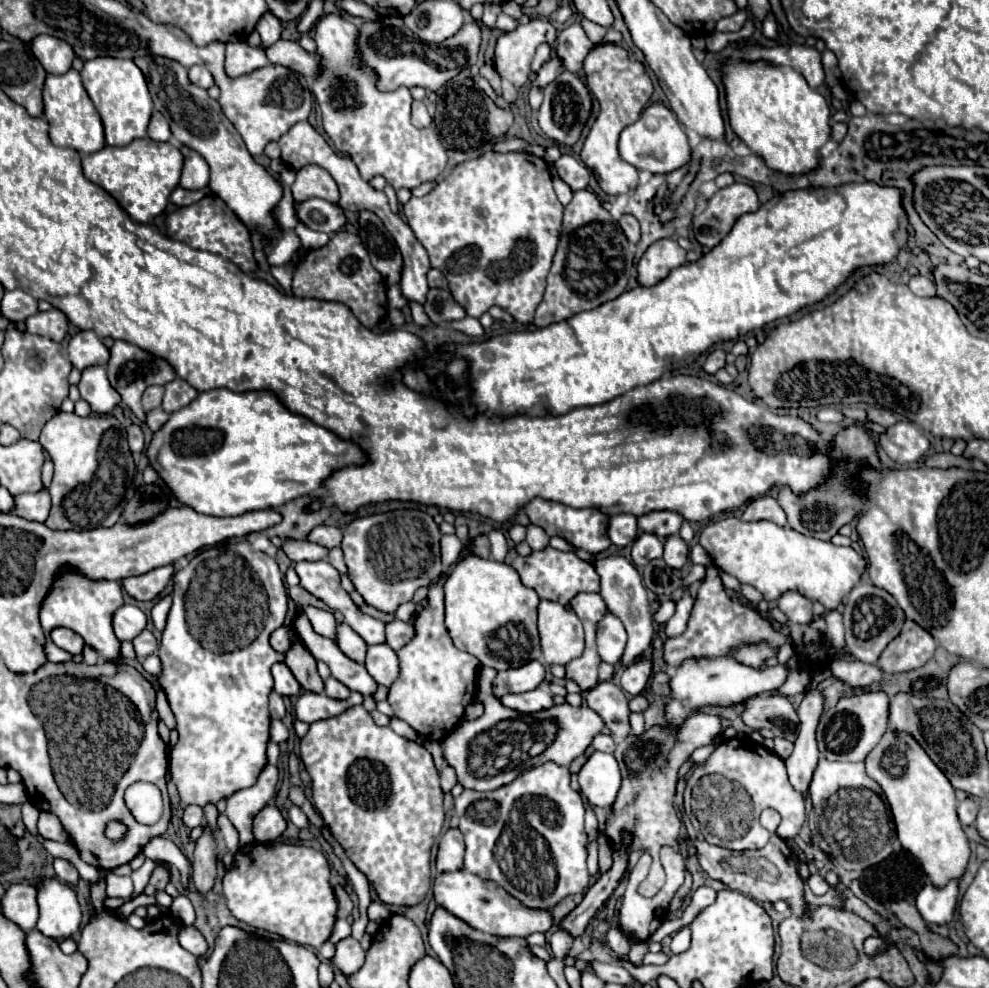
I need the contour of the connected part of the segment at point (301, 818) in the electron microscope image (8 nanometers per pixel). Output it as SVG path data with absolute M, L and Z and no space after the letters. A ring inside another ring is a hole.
M291 806L291 808L289 808L289 818L291 818L291 822L293 822L297 828L309 828L307 816L305 816L297 806Z

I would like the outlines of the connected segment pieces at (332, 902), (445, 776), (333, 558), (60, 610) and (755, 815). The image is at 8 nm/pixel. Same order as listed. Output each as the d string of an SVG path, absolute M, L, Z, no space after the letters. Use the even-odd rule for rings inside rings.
M281 842L251 844L235 854L235 866L223 878L223 896L227 898L227 906L237 920L271 934L279 934L289 942L321 948L321 944L331 936L337 912L337 900L329 884L329 872L329 862L319 850Z
M445 766L445 768L441 770L441 788L443 788L443 792L449 792L455 784L457 784L455 770L453 770L451 766Z
M331 548L327 560L329 560L329 562L331 562L339 572L347 572L345 562L343 562L343 552L341 552L341 548Z
M63 570L55 576L51 590L47 592L43 604L41 604L41 626L45 634L49 634L53 628L69 628L77 632L85 641L85 644L93 646L103 660L117 662L121 658L121 642L117 636L113 636L113 612L123 604L121 584L111 580L91 580L79 570Z
M731 738L721 742L719 748L687 776L687 788L693 788L691 810L701 824L701 834L709 844L727 850L757 850L767 844L769 830L759 824L759 816L765 808L775 808L781 814L777 836L783 840L797 836L805 822L805 796L789 784L785 762L767 748L759 746L757 752L755 742L749 738ZM715 772L723 776L705 776ZM701 776L705 776L705 780L699 780Z

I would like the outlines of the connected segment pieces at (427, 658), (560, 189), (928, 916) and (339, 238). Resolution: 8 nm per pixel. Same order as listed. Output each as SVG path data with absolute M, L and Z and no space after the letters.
M443 578L441 582L437 582L437 586L429 588L429 596L427 596L427 600L429 600L429 608L425 608L423 612L419 612L417 618L415 618L415 630L417 630L417 634L415 634L415 638L413 638L407 646L403 646L403 648L397 652L399 662L401 662L401 674L399 674L399 678L393 682L393 686L389 688L389 698L387 698L389 704L391 704L391 708L393 708L393 712L395 712L395 716L401 718L401 720L405 720L409 726L413 726L413 728L415 728L423 738L427 738L427 740L443 740L443 738L455 728L455 724L463 718L463 714L465 714L465 706L471 704L473 698L475 698L475 694L477 694L477 670L479 670L479 660L477 660L475 656L471 656L471 654L467 654L467 652L455 648L455 644L453 644L453 640L451 640L447 628L445 628L445 622L443 622L443 618L445 618L445 608L443 608L443 582L445 582L445 578Z
M549 166L551 168L551 174L553 174L553 186L555 186L555 194L557 194L557 198L559 198L559 202L563 204L563 206L567 206L569 202L571 202L571 196L573 196L573 190L555 174L555 170L553 170L553 166Z
M951 880L945 888L933 888L925 884L915 898L915 906L927 924L949 924L957 904L957 880Z
M345 230L331 236L331 240L317 250L309 250L301 264L293 274L291 292L299 298L319 298L319 300L335 300L347 304L359 322L367 328L377 328L379 322L387 314L387 296L385 296L385 280L371 266L369 254L359 240L359 236L349 234Z

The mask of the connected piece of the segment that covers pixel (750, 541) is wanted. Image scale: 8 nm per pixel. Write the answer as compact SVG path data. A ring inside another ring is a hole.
M731 516L713 522L703 528L699 544L717 568L735 576L741 584L757 588L767 602L779 600L781 594L793 590L809 600L819 600L827 610L835 610L867 568L865 558L853 548L803 536L789 526L777 526L769 520L743 522Z

